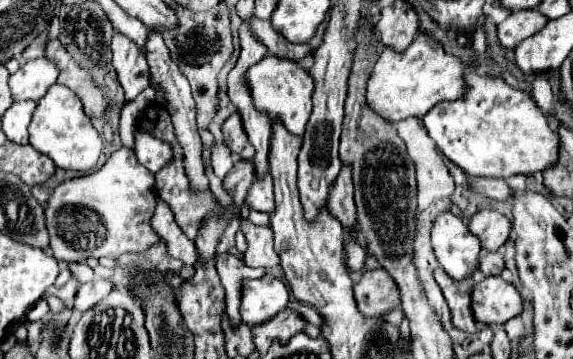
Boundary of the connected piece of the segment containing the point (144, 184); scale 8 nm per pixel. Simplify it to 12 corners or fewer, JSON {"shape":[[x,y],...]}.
{"shape":[[127,147],[49,195],[59,261],[147,251],[153,175]]}

